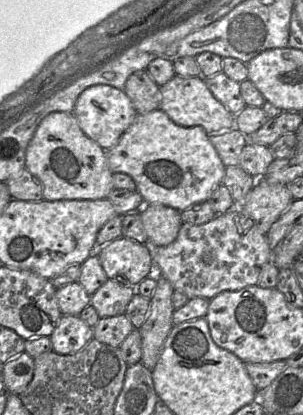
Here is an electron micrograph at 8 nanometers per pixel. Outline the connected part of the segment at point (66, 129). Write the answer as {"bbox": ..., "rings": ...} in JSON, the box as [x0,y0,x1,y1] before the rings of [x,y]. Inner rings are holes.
{"bbox":[25,112,114,200],"rings":[[[54,112],[41,121],[27,147],[25,167],[41,184],[44,200],[106,199],[114,189],[107,152],[82,131],[74,113]]]}

